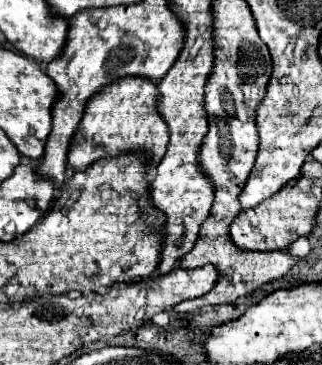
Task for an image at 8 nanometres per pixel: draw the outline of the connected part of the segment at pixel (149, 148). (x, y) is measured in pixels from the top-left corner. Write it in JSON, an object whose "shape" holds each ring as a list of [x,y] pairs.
{"shape":[[[126,76],[104,86],[94,94],[88,104],[84,118],[74,134],[72,148],[68,152],[68,166],[74,170],[86,170],[92,162],[100,158],[110,158],[124,152],[146,152],[150,156],[150,172],[166,154],[170,130],[166,128],[164,118],[158,114],[160,92],[154,82],[140,76]]]}

